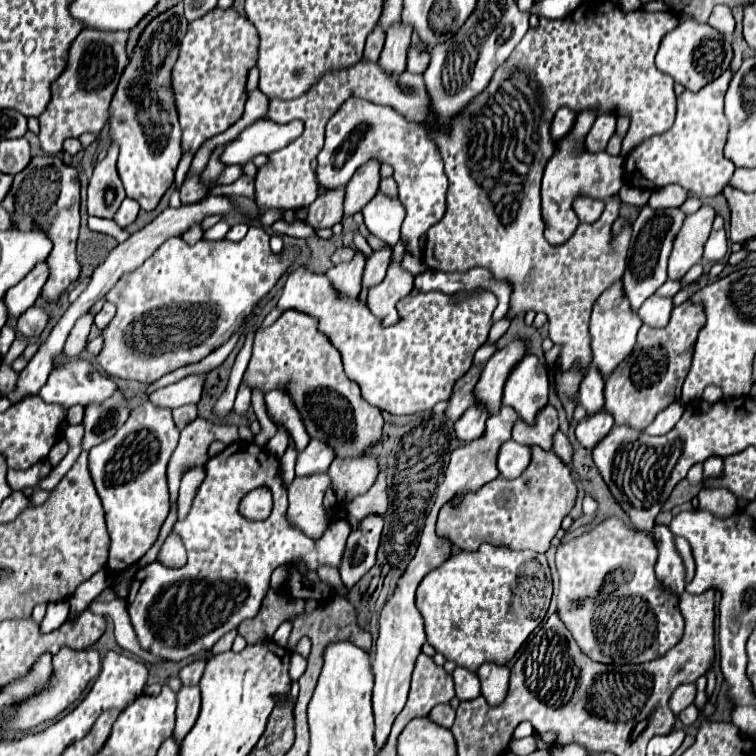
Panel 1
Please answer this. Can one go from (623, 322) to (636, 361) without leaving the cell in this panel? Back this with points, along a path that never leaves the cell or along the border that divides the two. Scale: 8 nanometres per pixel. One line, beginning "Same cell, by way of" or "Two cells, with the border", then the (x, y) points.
Two cells, with the border (605, 380), (630, 355), (637, 341), (638, 331), (643, 324)

